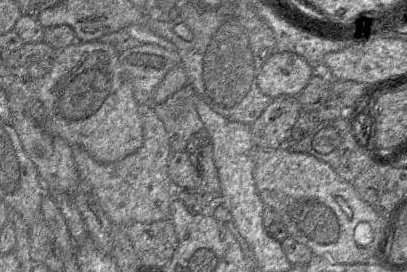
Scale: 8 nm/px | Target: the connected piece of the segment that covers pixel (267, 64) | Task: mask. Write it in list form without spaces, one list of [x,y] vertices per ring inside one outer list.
[[[275,52],[262,65],[257,76],[261,92],[272,99],[280,95],[298,96],[314,74],[314,67],[303,57]]]

